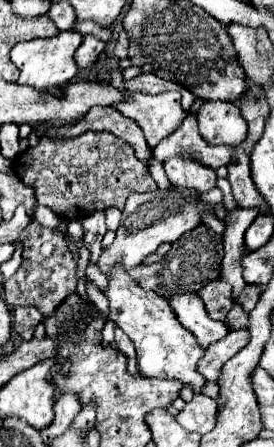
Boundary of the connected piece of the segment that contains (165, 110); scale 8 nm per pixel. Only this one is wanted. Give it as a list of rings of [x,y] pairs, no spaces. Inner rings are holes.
[[[113,68],[113,70],[109,72],[109,84],[115,86],[115,88],[125,96],[125,100],[119,102],[119,104],[115,104],[115,108],[117,108],[123,116],[133,118],[133,120],[141,126],[141,130],[143,130],[143,134],[145,134],[145,138],[147,138],[147,144],[149,144],[151,148],[155,148],[155,144],[157,144],[159,140],[163,140],[167,134],[171,134],[171,132],[175,130],[175,126],[179,126],[181,120],[187,116],[187,112],[185,112],[185,110],[181,108],[181,104],[179,104],[179,92],[165,92],[165,94],[153,96],[153,94],[147,94],[147,92],[127,90],[125,82],[127,82],[127,80],[123,78],[123,70],[121,70],[121,68]]]

